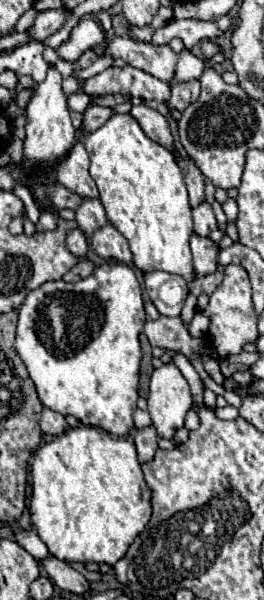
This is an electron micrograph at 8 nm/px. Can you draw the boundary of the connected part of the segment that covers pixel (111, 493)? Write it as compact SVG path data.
M80 426L40 446L32 462L30 514L52 556L114 566L152 516L152 490L146 486L134 442Z

